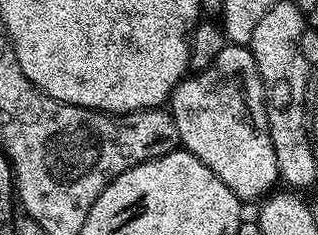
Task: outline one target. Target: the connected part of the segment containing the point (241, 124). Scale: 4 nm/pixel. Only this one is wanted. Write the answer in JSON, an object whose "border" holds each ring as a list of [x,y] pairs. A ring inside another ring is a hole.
{"border":[[[228,44],[209,68],[184,77],[171,93],[169,113],[177,124],[182,149],[197,156],[244,203],[276,189],[280,176],[267,127],[263,81],[247,46]]]}

